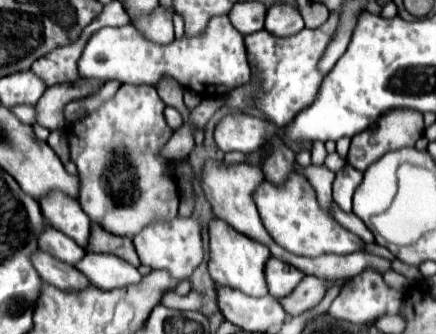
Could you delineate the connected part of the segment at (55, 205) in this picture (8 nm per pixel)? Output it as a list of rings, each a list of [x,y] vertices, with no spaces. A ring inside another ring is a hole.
[[[52,190],[44,198],[40,198],[38,204],[52,228],[70,236],[78,246],[86,246],[90,236],[90,218],[84,214],[78,198]]]

